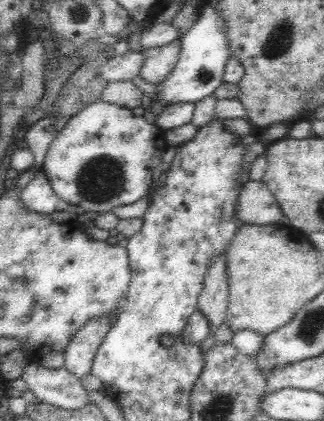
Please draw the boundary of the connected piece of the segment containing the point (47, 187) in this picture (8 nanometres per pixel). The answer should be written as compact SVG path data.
M43 170L36 172L34 179L22 190L19 196L25 208L38 213L50 214L54 211L68 211L73 215L77 214L79 218L84 217L84 211L81 208L68 205L68 203L58 199Z

